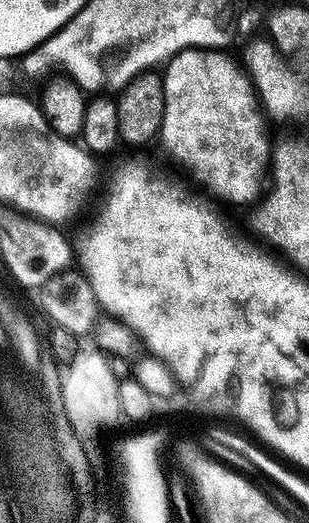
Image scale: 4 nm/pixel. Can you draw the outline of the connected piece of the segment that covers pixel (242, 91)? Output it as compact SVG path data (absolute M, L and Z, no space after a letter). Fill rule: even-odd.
M188 48L182 49L176 56L173 56L163 69L164 77L164 93L166 94L166 110L162 114L162 126L160 127L159 143L164 143L170 150L171 154L176 156L180 163L188 168L192 168L193 172L220 196L225 196L234 204L249 204L255 205L261 199L262 190L260 187L265 187L266 181L270 176L270 161L274 153L273 141L268 141L268 124L266 119L265 109L261 107L260 97L257 96L256 87L252 82L247 71L242 67L241 61L235 60L232 56L227 56L229 53L224 50L214 48Z

